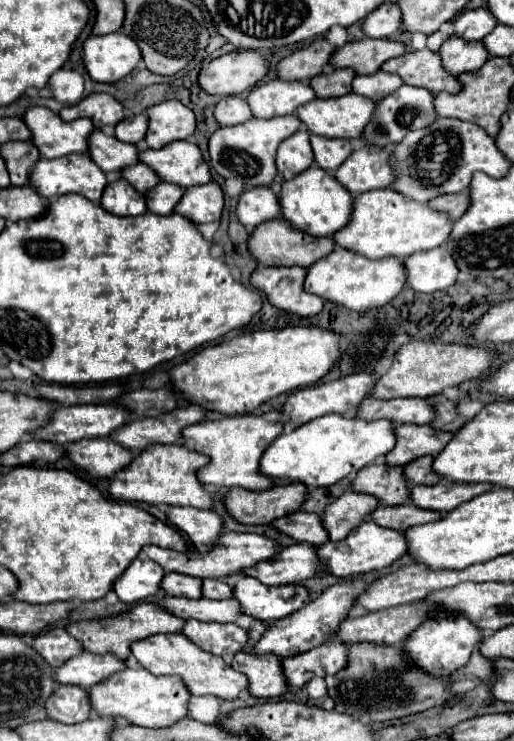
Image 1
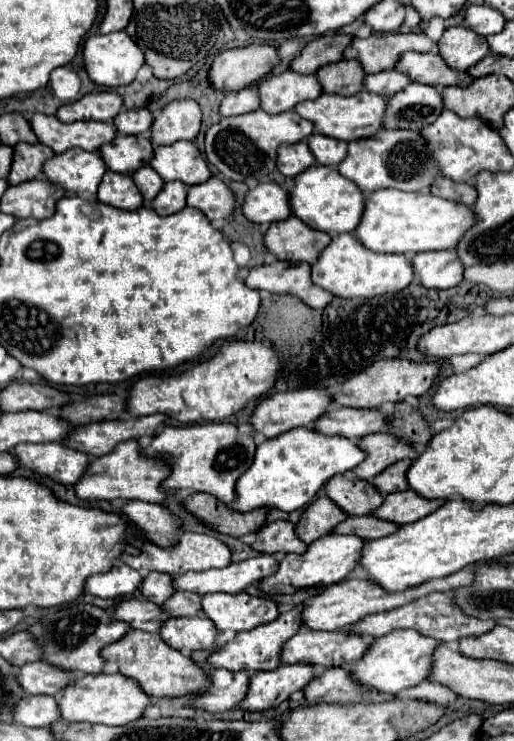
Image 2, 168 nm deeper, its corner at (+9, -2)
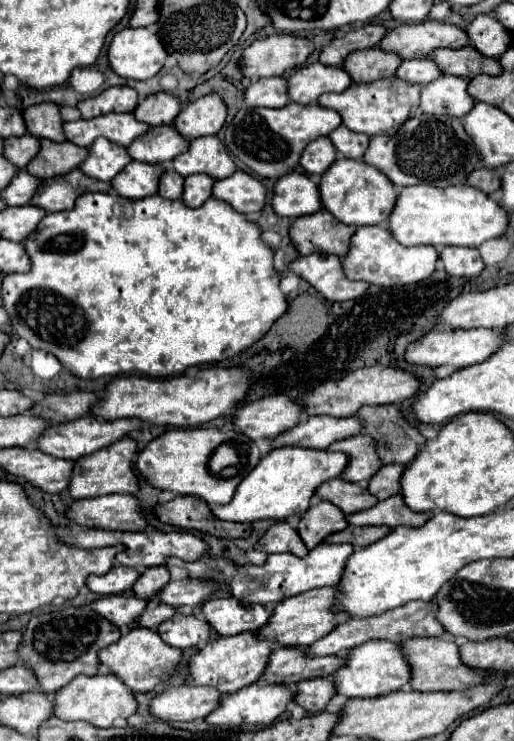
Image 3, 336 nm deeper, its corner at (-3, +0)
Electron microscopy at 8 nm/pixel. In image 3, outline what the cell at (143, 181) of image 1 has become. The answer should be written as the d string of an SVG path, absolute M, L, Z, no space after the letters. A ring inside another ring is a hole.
M164 167L164 173L160 177L158 195L166 197L166 199L180 199L182 185L184 185L184 177L180 177L172 167L168 167L168 169Z

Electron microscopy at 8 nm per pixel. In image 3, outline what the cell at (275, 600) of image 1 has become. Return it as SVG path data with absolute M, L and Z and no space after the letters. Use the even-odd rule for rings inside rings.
M234 597L208 599L202 607L202 613L212 629L226 637L244 631L258 631L272 615L264 605L244 605Z

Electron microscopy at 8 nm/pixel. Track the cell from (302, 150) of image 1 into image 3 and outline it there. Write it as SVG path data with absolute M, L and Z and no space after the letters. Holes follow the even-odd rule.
M318 137L316 141L312 141L312 145L308 145L308 149L304 149L300 165L308 175L322 175L332 165L334 159L336 149L332 141L328 137Z

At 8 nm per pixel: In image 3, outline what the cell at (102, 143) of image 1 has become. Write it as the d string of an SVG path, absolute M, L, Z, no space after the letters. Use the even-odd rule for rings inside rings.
M172 125L162 127L150 127L144 135L140 135L132 145L128 145L128 153L134 161L158 165L168 163L180 153L188 149L188 139L178 137L176 129Z

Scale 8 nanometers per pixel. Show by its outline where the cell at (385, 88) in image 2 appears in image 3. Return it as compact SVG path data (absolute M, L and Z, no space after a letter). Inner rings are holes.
M412 59L412 61L402 61L402 65L396 71L396 77L408 81L408 83L418 83L426 85L440 77L440 69L434 65L430 59Z

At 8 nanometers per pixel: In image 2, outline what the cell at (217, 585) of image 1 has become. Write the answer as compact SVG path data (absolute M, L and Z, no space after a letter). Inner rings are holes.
M174 593L170 599L164 601L164 611L168 611L168 615L172 617L192 617L192 615L200 615L202 607L200 607L200 597L194 593Z

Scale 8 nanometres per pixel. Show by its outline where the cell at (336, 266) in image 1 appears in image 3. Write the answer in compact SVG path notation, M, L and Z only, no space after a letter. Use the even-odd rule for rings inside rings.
M358 227L348 253L342 259L344 275L352 281L366 281L370 285L380 287L400 287L428 279L434 273L438 261L438 253L434 247L418 245L418 247L404 247L396 243L392 235L388 235L386 227Z

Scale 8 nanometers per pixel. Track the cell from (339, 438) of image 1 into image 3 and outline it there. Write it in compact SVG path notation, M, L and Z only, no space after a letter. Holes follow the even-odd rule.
M276 447L260 459L260 463L242 479L234 499L228 505L212 507L212 513L224 521L252 523L258 519L282 521L290 515L304 513L316 489L334 477L340 477L348 467L346 453L308 449L308 447Z

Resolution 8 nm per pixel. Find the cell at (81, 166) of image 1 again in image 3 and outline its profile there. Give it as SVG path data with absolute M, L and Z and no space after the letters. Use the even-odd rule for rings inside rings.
M104 137L96 139L88 149L88 157L78 165L78 169L98 181L110 183L132 159L128 157L126 149L120 145L112 145L104 141Z

